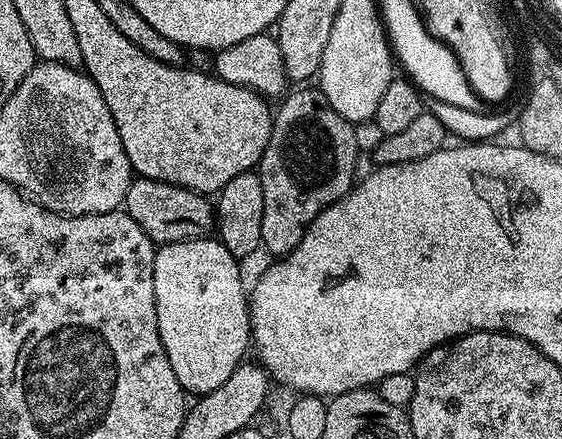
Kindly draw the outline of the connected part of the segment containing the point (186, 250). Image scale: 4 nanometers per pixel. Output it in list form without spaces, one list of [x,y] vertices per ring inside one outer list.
[[[215,237],[164,243],[155,252],[153,289],[161,345],[165,349],[165,357],[169,357],[169,365],[173,365],[173,373],[177,373],[177,381],[184,392],[192,396],[208,395],[213,393],[213,389],[225,385],[225,381],[229,381],[229,373],[239,368],[246,356],[243,354],[252,346],[249,291],[246,286],[243,288],[239,267],[240,260]]]

